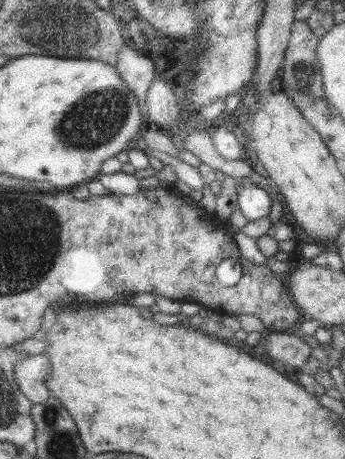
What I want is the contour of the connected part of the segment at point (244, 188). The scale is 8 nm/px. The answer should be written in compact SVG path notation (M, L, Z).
M247 177L236 193L237 204L243 215L250 222L268 216L272 207L272 199L266 190Z

